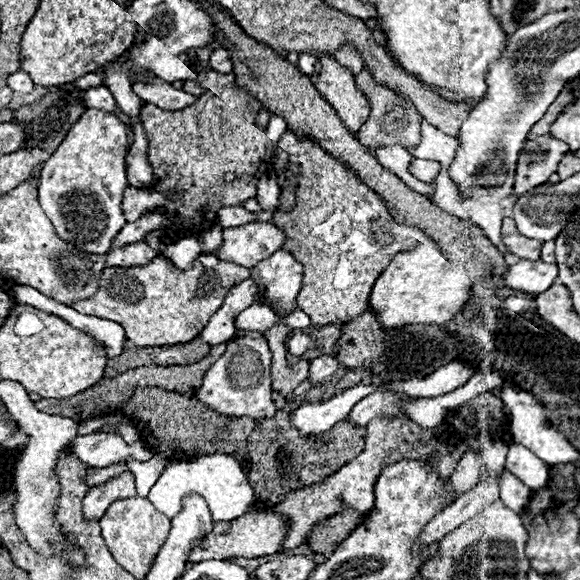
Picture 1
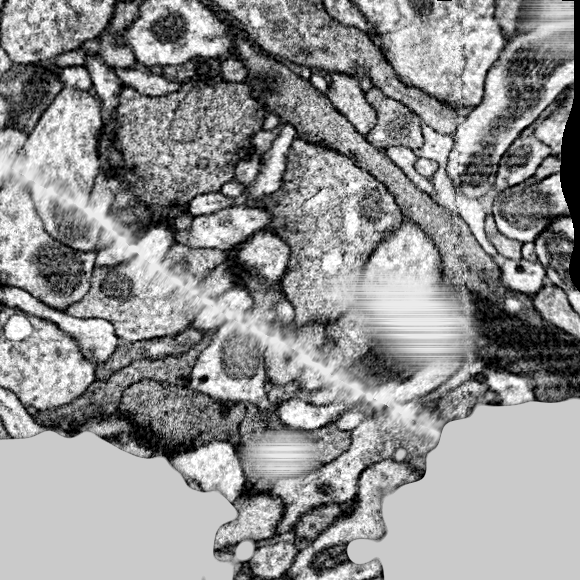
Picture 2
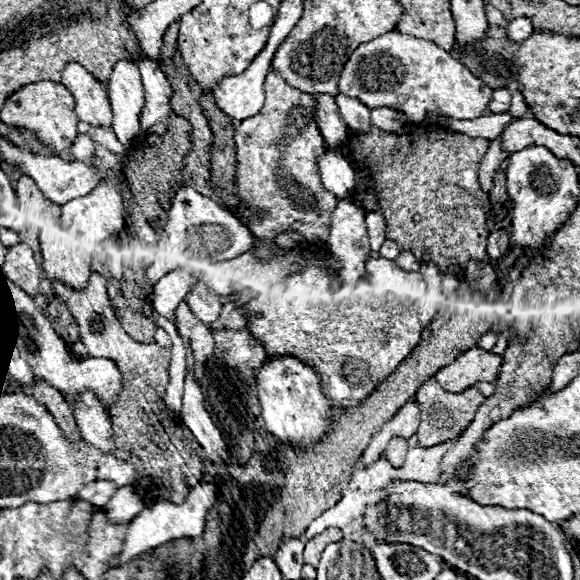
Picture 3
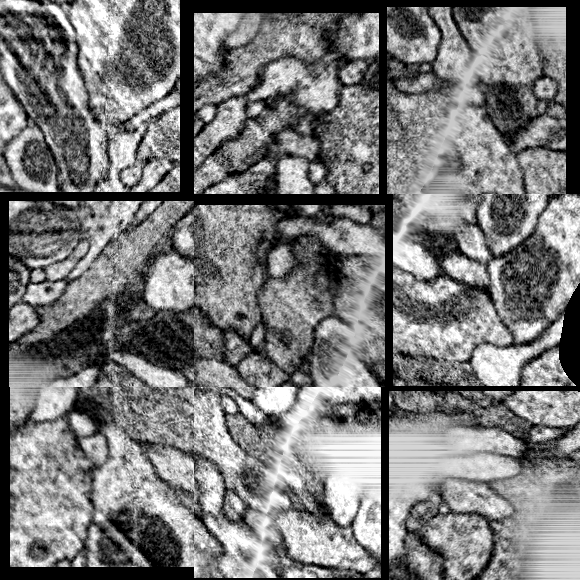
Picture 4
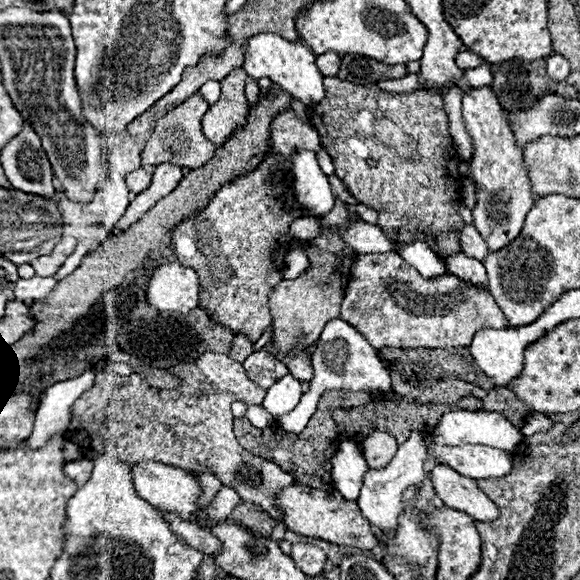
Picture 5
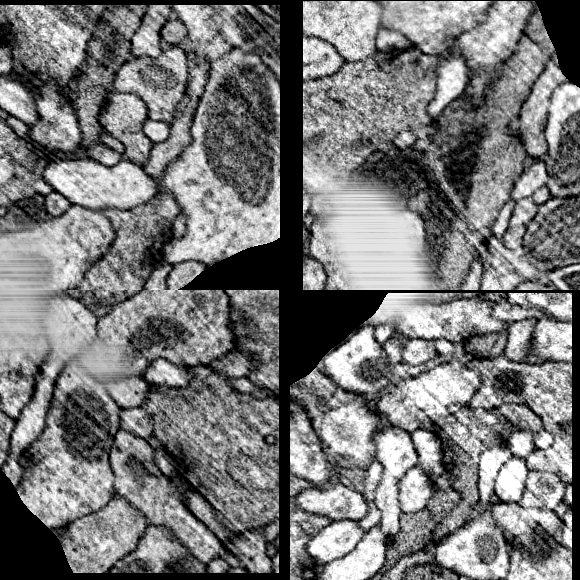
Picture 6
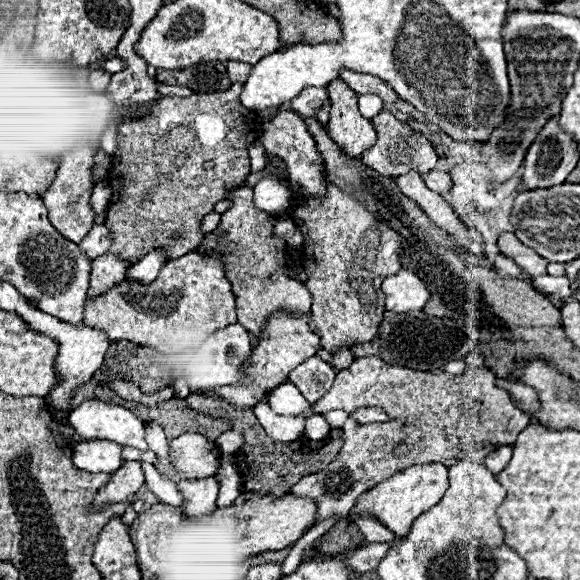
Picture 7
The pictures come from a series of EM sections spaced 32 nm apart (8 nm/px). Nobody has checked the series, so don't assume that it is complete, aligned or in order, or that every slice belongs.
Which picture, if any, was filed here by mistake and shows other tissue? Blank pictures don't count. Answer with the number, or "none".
none

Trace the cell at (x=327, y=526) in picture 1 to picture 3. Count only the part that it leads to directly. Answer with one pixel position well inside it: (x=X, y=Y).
(x=63, y=324)

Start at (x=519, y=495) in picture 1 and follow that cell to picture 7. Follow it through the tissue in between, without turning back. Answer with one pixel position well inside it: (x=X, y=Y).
(x=499, y=460)

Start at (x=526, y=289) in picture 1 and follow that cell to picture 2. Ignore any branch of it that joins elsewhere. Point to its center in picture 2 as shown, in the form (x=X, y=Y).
(x=517, y=276)

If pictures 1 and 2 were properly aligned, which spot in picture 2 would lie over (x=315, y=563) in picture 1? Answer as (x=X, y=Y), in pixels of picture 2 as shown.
(x=300, y=548)

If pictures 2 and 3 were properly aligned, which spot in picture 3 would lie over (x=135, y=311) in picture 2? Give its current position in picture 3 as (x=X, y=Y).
(x=270, y=139)

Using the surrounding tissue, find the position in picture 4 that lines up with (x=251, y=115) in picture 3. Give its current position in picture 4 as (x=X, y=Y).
(x=473, y=351)

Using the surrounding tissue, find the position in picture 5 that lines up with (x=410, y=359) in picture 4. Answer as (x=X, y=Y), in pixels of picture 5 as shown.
(x=407, y=350)

